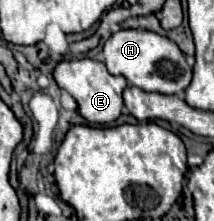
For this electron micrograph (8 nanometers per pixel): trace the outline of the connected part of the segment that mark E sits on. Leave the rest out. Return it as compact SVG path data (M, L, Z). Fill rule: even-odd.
M75 58L75 60L63 60L55 66L53 72L59 88L67 90L79 104L79 114L93 124L109 124L119 118L123 110L123 98L121 92L127 86L127 80L123 76L113 76L107 72L103 62L91 60L91 58Z

